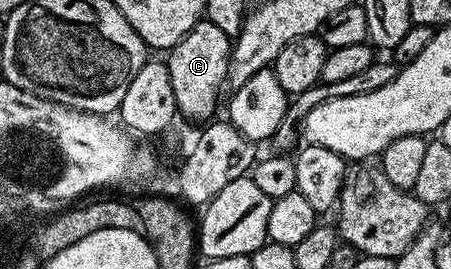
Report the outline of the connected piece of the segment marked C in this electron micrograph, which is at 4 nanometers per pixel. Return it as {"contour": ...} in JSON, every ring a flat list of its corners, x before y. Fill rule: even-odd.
{"contour":[[198,22,169,51,168,65,172,76,172,92,176,92,178,114,186,118,209,119,218,106,218,93,227,85,226,73,230,67,232,39,216,24]]}

